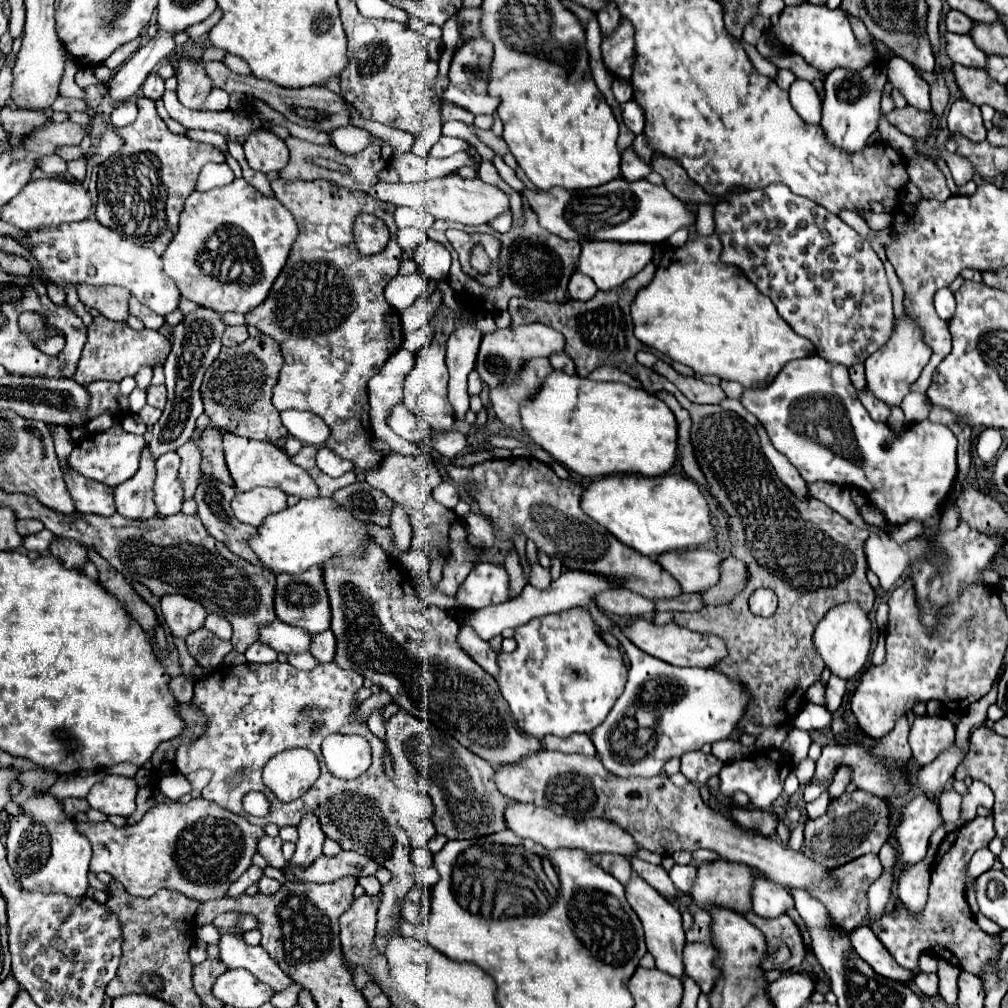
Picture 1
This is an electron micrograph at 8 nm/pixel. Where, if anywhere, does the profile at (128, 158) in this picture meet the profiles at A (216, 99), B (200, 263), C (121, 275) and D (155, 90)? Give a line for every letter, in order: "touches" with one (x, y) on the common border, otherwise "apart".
A: apart
B: touches (178, 223)
C: touches (128, 237)
D: touches (149, 97)

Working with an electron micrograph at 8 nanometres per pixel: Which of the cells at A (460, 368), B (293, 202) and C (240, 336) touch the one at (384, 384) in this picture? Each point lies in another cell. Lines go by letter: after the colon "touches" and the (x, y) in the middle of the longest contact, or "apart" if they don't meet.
A: apart
B: touches (367, 391)
C: apart

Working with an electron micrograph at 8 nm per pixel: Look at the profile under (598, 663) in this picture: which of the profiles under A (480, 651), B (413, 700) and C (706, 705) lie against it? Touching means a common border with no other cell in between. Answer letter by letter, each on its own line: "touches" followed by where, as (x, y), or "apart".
A: touches (497, 665)
B: touches (512, 713)
C: touches (620, 694)

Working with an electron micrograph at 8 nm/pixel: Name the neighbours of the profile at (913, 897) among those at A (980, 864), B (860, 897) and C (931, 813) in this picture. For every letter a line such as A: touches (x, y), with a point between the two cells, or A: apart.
A: apart
B: apart
C: touches (917, 862)

